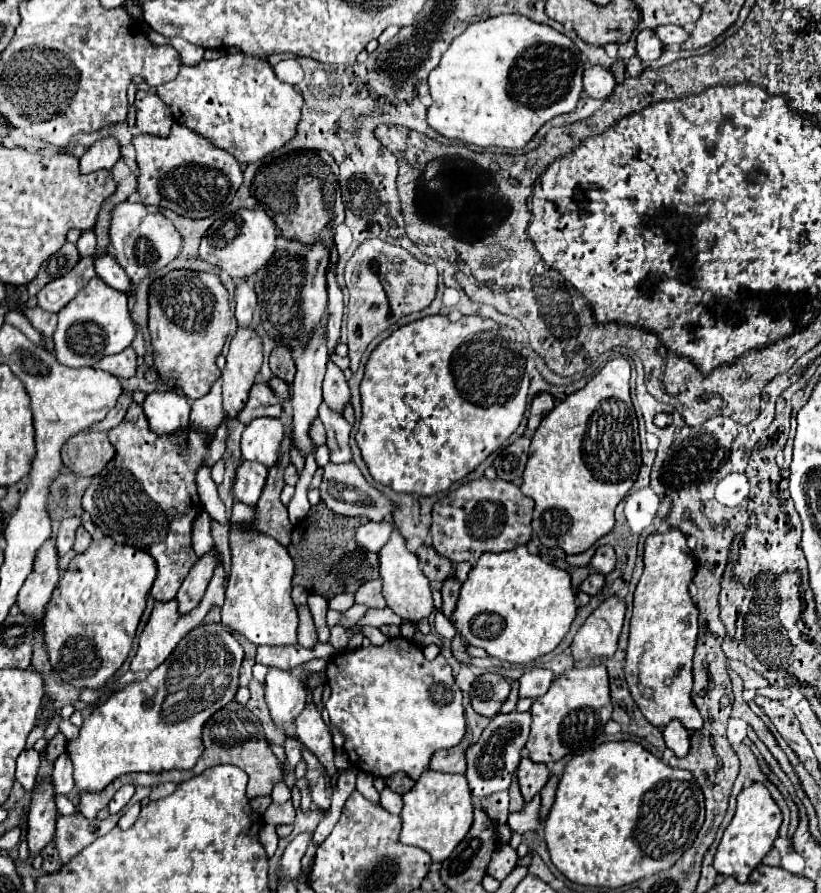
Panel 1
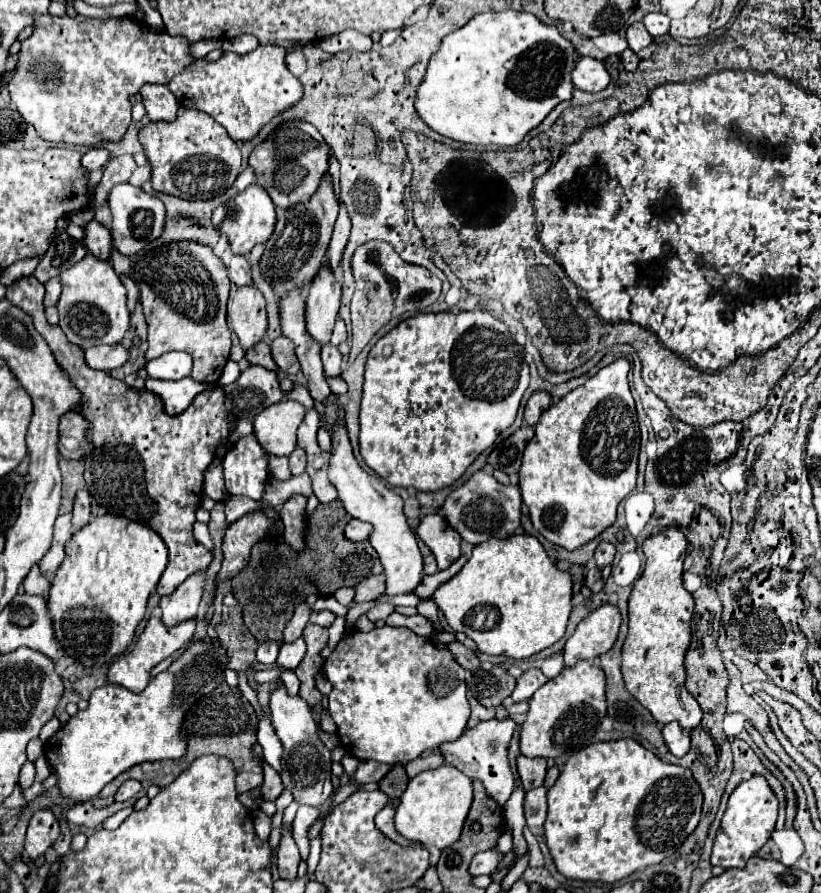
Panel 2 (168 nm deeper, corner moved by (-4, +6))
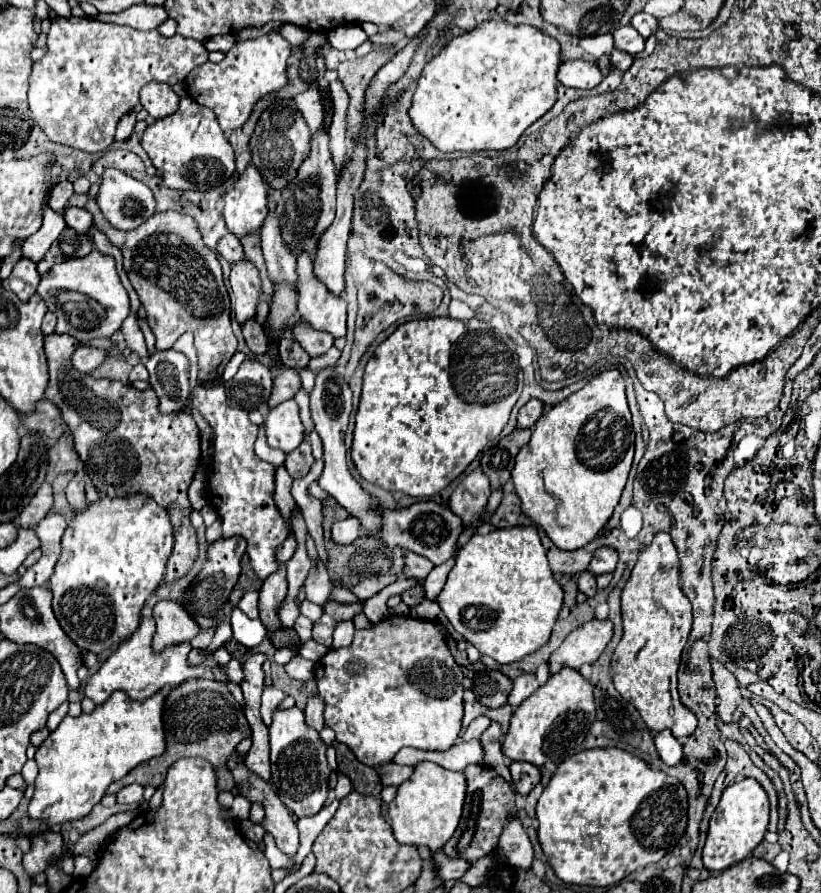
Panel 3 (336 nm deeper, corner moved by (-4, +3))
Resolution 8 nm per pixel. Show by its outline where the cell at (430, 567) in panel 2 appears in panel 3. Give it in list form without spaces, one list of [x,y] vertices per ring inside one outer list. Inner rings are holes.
[[[407,552],[407,564],[405,564],[405,576],[409,578],[417,578],[417,580],[425,580],[427,574],[433,570],[431,560],[427,560],[425,556],[419,556],[415,552]]]

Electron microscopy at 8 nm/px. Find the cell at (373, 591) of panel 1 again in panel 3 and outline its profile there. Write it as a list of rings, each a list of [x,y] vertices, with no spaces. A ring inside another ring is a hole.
[[[385,574],[385,576],[369,576],[367,580],[363,580],[361,584],[357,584],[357,586],[353,588],[353,594],[355,594],[361,602],[365,602],[365,600],[369,600],[371,596],[375,596],[379,590],[383,590],[385,586],[393,584],[395,580],[397,580],[397,576],[395,576],[395,574]]]

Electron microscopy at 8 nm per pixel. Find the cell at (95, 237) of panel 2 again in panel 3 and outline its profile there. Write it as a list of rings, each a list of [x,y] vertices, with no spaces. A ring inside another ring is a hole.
[[[67,208],[65,222],[77,234],[89,234],[89,230],[93,226],[93,216],[87,210],[83,210],[83,208]]]

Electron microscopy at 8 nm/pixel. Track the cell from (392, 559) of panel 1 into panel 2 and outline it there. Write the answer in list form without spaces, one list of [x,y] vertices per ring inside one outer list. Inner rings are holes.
[[[333,393],[331,397],[327,397],[327,403],[323,405],[323,421],[325,421],[325,429],[331,431],[331,451],[329,451],[331,457],[329,457],[329,467],[327,467],[329,483],[337,489],[337,497],[351,517],[373,525],[369,543],[377,551],[381,565],[385,569],[385,575],[387,575],[385,595],[411,593],[423,577],[423,557],[417,547],[417,539],[403,515],[403,499],[393,489],[385,487],[381,479],[365,473],[357,465],[355,455],[349,445],[345,415],[343,415],[343,409],[337,407],[337,395]]]

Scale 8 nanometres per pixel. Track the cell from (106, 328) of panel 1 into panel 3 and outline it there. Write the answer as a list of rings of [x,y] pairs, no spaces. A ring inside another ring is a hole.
[[[99,250],[63,264],[55,264],[47,276],[41,276],[39,296],[47,302],[47,308],[57,316],[59,334],[69,334],[81,342],[93,338],[111,338],[129,314],[129,296],[115,270],[113,256],[105,256]]]

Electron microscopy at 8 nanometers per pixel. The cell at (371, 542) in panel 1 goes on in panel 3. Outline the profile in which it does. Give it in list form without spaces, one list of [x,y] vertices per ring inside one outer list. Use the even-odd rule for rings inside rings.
[[[355,518],[335,522],[331,534],[337,544],[351,544],[353,540],[357,540],[361,536],[361,522]]]

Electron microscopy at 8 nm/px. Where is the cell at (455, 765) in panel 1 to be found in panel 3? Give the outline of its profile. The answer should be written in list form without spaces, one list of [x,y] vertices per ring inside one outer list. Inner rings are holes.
[[[385,764],[385,766],[379,768],[379,776],[381,776],[381,782],[383,782],[385,786],[399,786],[399,784],[403,784],[411,774],[413,774],[413,768],[411,768],[411,766]]]

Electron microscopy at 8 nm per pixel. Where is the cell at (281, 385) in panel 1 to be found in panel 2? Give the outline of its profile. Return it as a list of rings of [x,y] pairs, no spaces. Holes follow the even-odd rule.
[[[259,341],[259,345],[255,345],[255,349],[249,349],[245,353],[245,359],[251,363],[251,365],[263,365],[265,369],[271,369],[271,371],[277,371],[277,365],[271,357],[271,347],[269,343],[265,341]]]

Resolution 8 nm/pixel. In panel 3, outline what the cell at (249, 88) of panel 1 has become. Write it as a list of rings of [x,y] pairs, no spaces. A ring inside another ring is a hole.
[[[271,30],[261,38],[237,42],[225,54],[223,62],[219,64],[207,62],[195,68],[195,72],[191,72],[185,80],[185,90],[199,106],[211,108],[215,112],[221,130],[237,130],[249,120],[255,104],[263,96],[279,92],[281,88],[287,86],[289,54],[291,44],[281,34],[277,34],[277,30]]]

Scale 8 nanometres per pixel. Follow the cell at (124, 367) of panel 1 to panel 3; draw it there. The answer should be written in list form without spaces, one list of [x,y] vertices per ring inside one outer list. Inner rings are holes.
[[[79,346],[73,356],[73,366],[79,372],[91,374],[95,368],[99,368],[107,360],[107,350],[103,348],[93,348],[93,346]]]

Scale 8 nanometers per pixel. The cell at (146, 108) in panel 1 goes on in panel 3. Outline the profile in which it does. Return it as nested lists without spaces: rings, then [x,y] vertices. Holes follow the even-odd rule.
[[[149,82],[141,88],[141,104],[155,120],[177,112],[179,100],[181,98],[173,92],[173,88],[163,82]]]

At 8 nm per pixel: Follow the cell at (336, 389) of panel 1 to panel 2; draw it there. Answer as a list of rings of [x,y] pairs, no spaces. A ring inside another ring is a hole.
[[[327,343],[321,347],[321,361],[323,361],[325,375],[329,375],[329,377],[341,375],[341,353],[337,351],[335,345]]]

